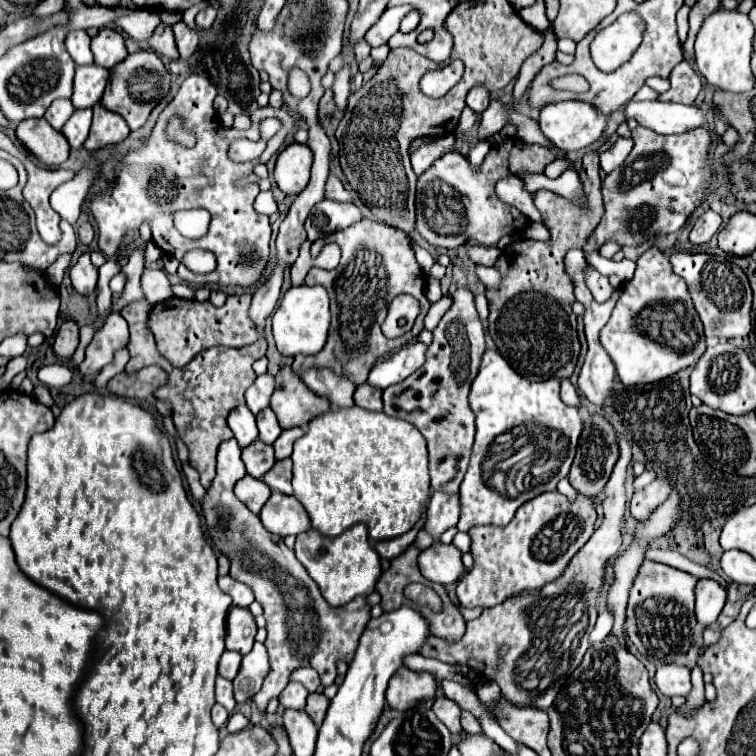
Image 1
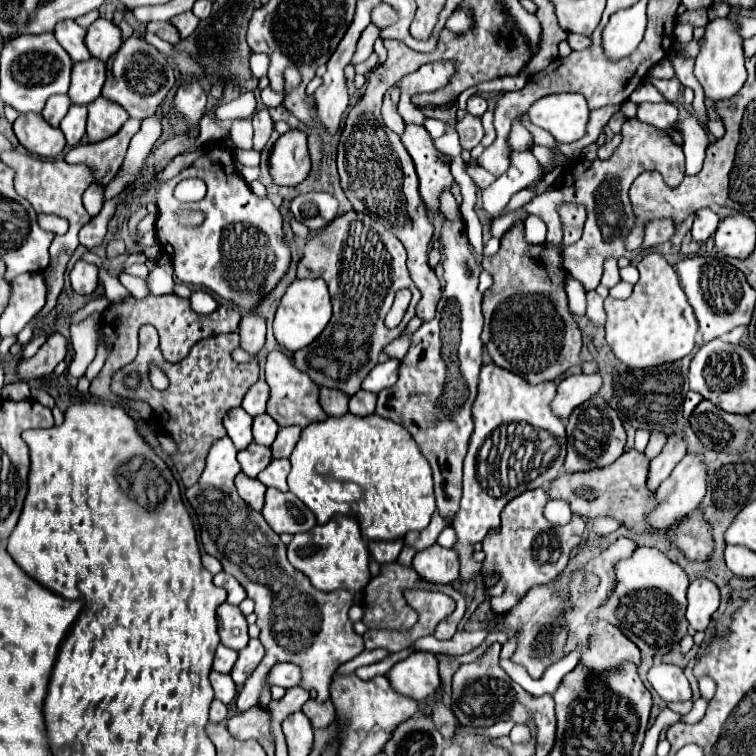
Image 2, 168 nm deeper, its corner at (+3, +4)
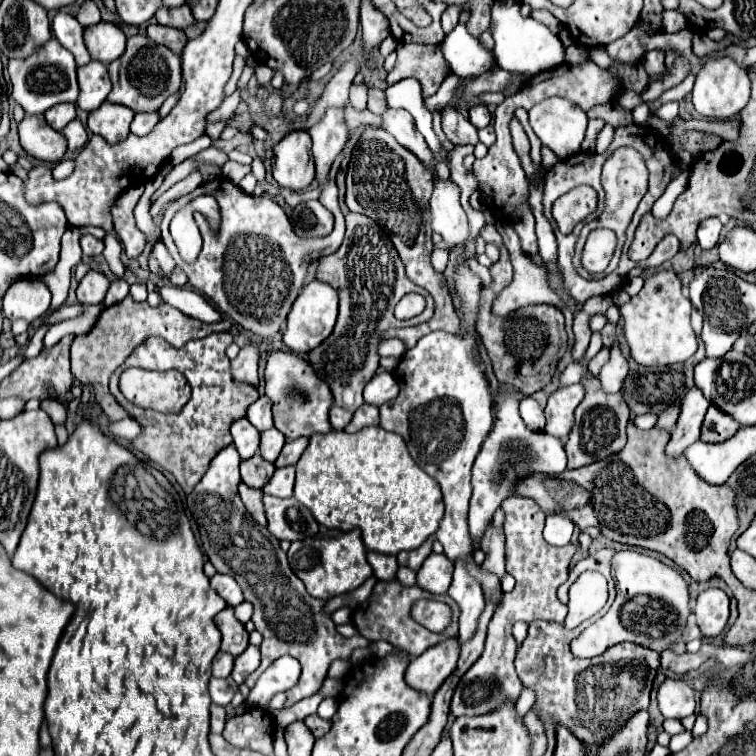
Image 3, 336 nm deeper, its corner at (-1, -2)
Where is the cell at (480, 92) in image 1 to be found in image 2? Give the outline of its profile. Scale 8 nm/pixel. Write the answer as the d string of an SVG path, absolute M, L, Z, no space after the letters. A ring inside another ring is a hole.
M473 95L473 97L467 99L467 111L471 115L475 115L475 117L481 117L487 111L487 101L483 97L479 97L479 95Z

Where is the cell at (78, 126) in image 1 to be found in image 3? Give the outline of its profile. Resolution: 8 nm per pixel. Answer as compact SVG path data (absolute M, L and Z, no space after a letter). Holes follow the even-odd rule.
M73 119L65 129L63 129L63 135L67 137L69 141L69 149L75 153L79 149L85 147L87 143L87 129L83 127L83 123L79 119Z

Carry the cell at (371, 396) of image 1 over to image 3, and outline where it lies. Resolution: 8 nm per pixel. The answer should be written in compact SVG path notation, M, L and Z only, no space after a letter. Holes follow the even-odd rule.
M363 403L363 405L353 413L353 419L351 419L351 423L345 427L345 431L347 431L347 433L357 433L359 429L369 427L369 425L379 425L379 409L377 409L375 405Z

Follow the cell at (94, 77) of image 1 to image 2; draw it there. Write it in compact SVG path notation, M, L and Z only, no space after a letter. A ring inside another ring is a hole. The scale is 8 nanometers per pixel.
M91 57L81 63L73 63L69 99L75 105L89 105L101 95L105 83L105 63Z

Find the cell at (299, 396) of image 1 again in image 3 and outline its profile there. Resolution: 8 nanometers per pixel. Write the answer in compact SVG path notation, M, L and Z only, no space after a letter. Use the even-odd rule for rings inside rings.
M275 351L267 359L265 367L265 393L273 401L273 421L275 427L287 437L287 439L297 439L297 437L309 437L313 433L327 433L331 431L329 423L329 407L333 403L333 395L327 387L325 381L321 381L311 365L301 359L295 353L285 353L285 351Z

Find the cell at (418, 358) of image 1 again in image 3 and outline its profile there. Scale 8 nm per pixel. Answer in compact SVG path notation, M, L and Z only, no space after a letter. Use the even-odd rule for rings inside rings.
M381 371L365 385L363 397L365 397L365 403L379 407L385 401L391 401L393 397L397 397L397 393L399 393L399 385L397 385L395 377L387 371Z

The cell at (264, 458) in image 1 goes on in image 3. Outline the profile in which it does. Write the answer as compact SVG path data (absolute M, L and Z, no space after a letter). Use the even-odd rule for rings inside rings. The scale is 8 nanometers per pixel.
M255 453L251 459L241 461L241 479L245 485L253 489L261 489L273 475L275 465L265 461L259 453Z

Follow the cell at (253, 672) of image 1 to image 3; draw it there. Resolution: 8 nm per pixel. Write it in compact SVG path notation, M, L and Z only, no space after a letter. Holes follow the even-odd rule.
M249 645L239 657L235 657L235 667L233 667L231 677L235 679L237 685L241 685L247 679L247 675L251 675L259 667L259 659L261 659L259 647L255 645Z

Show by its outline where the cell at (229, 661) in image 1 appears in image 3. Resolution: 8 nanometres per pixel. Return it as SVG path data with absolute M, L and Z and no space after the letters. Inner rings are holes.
M219 651L213 659L213 677L229 677L233 671L233 661L235 661L233 655Z

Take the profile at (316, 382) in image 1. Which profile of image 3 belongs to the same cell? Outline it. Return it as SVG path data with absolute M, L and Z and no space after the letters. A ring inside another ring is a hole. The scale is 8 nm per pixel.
M333 405L331 411L329 411L329 421L331 421L333 429L341 431L341 429L345 429L345 425L351 421L351 413L349 413L347 409L343 409L343 407Z

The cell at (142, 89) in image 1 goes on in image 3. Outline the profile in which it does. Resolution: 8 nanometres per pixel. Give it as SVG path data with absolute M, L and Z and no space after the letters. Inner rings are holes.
M135 35L127 39L125 53L117 59L119 71L113 79L111 97L107 101L125 105L135 113L155 113L167 97L179 91L181 87L181 59L163 45L157 45L145 35Z

